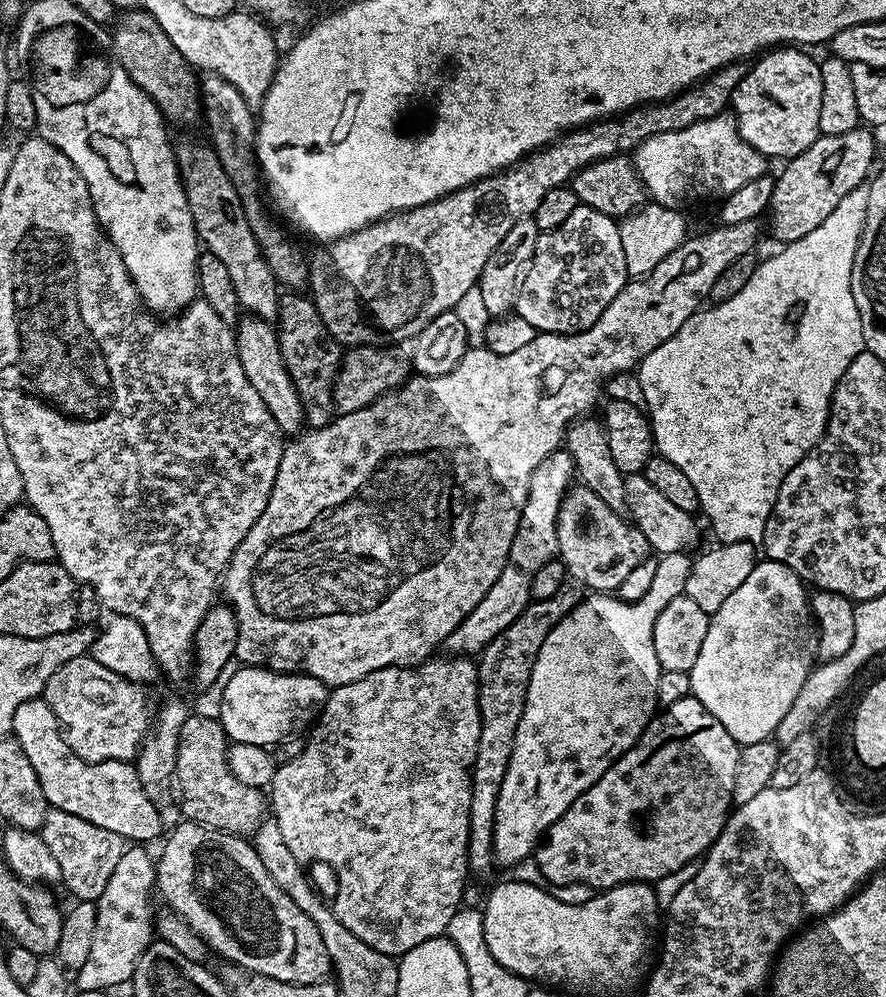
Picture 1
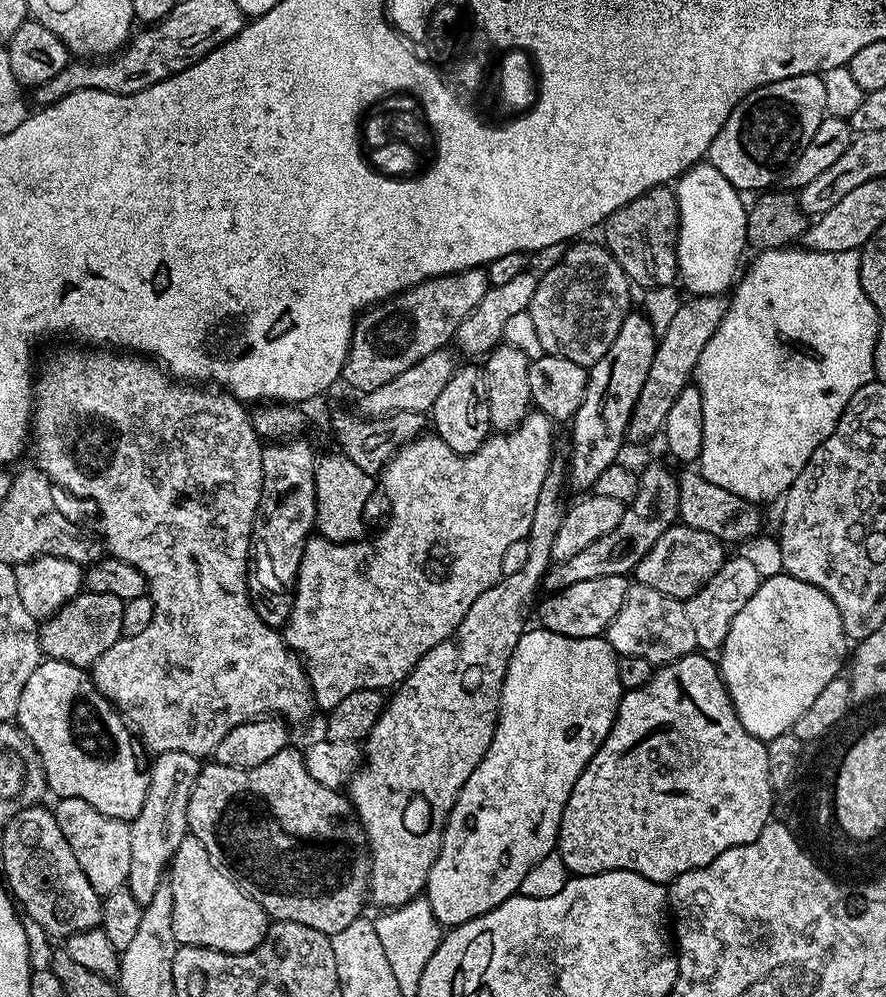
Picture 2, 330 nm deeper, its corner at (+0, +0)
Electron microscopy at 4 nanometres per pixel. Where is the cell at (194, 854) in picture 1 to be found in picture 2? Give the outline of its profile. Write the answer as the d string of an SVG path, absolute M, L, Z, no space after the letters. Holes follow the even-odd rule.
M194 835L182 838L178 850L172 856L170 865L170 880L172 876L172 924L170 931L174 934L180 946L191 946L193 948L213 948L219 952L249 952L262 943L264 937L270 931L270 919L265 905L258 903L256 899L249 896L236 877L223 867L217 866L210 859L206 846L198 842Z

